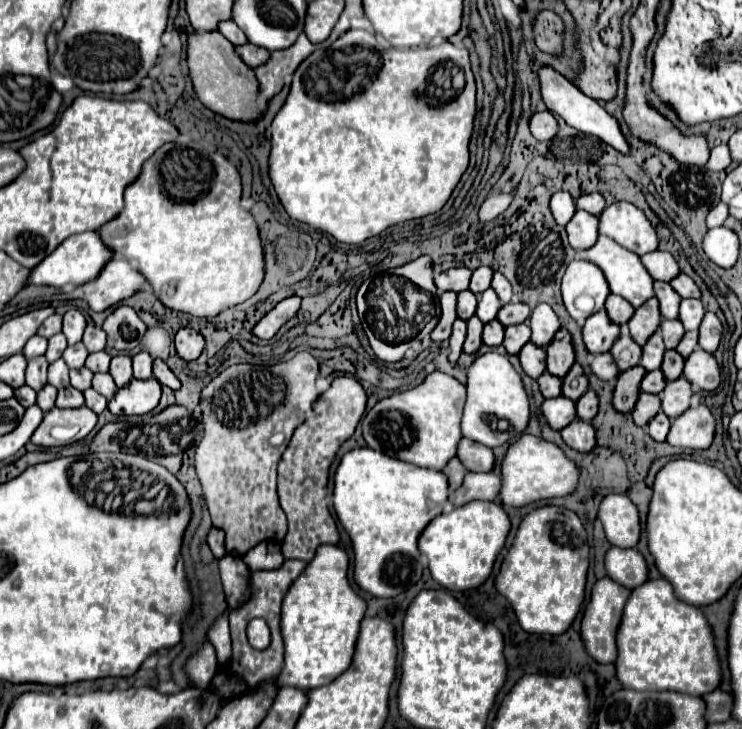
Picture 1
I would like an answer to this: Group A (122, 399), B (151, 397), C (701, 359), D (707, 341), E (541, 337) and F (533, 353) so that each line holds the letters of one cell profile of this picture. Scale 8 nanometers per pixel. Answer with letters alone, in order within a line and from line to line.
A B
C
D
E
F

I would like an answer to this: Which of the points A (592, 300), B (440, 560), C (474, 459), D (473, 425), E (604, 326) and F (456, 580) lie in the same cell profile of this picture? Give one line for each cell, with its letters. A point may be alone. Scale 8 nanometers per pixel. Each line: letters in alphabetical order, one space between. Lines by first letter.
A
B F
C
D
E

